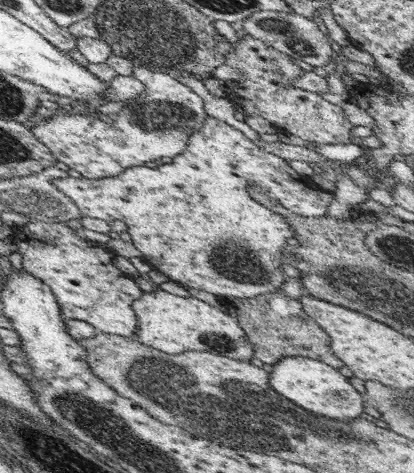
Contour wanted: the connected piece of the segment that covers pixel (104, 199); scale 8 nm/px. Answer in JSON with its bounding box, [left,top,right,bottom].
[50,115,334,300]

